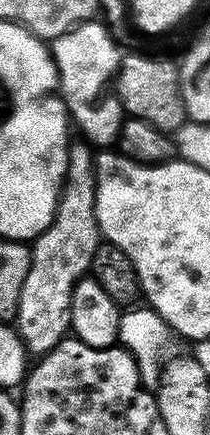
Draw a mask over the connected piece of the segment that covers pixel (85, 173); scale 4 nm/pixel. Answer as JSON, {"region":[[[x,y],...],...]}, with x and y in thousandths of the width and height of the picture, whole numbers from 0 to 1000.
{"region":[[[410,322],[338,324],[329,340],[276,476],[229,524],[157,549],[133,634],[114,641],[114,662],[95,662],[76,761],[129,807],[162,818],[219,814],[319,775],[352,657],[433,618],[448,582],[476,561],[452,492],[467,421],[467,398],[448,393],[457,354]]]}

